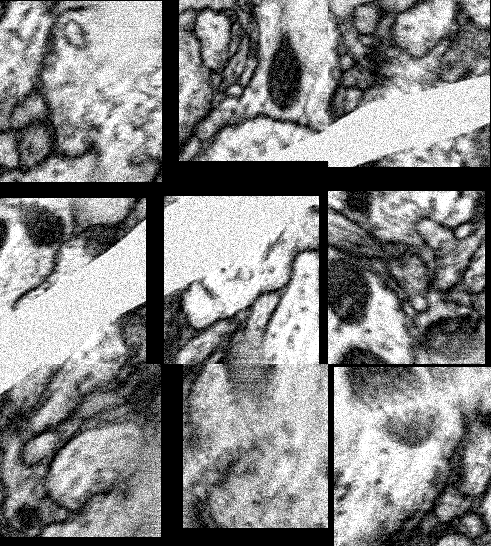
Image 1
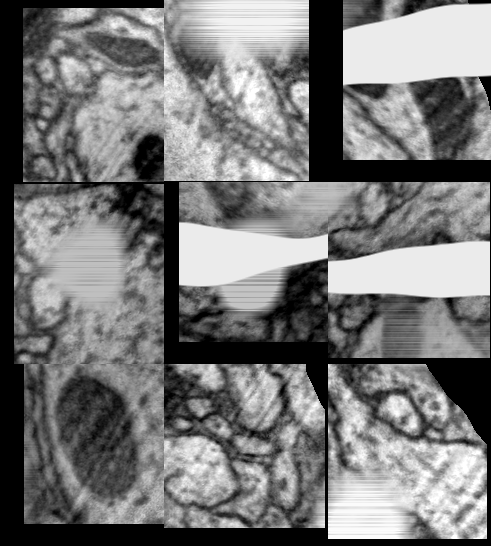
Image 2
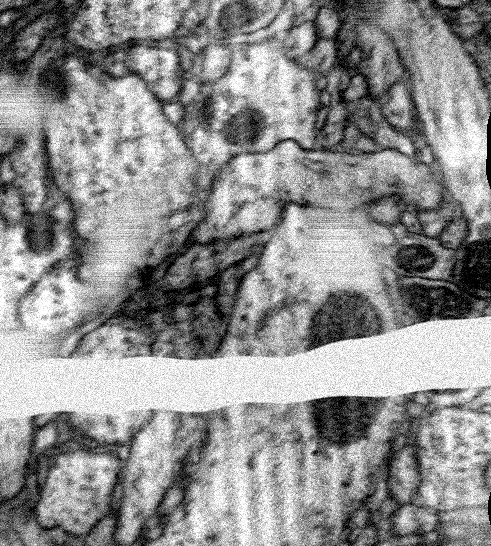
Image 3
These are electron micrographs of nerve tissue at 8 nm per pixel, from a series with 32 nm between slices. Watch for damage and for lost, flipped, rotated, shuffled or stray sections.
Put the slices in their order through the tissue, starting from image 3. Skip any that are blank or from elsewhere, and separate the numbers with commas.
3, 2, 1

